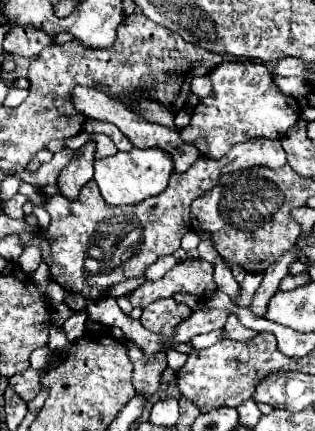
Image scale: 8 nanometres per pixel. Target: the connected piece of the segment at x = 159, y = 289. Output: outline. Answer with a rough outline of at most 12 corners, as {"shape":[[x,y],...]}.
{"shape":[[202,258],[178,262],[160,280],[130,294],[148,306],[174,292],[208,300],[216,292],[214,266]]}

